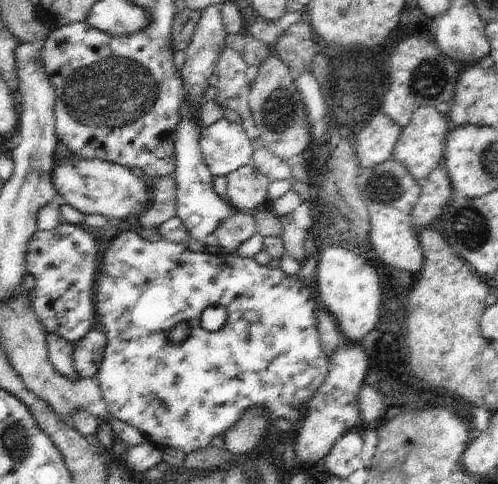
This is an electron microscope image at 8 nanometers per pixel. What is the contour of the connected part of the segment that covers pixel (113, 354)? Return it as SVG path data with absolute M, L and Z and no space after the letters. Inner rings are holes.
M133 231L119 233L113 241L109 241L109 245L107 245L107 249L103 253L101 267L99 267L99 273L97 273L97 289L95 289L93 299L95 299L95 321L97 321L97 327L103 329L105 337L107 337L105 355L103 355L101 367L99 367L97 375L95 375L95 379L99 381L99 387L101 387L101 397L105 401L105 409L107 409L109 417L133 425L147 439L147 443L155 445L161 451L179 449L187 457L193 451L205 449L205 447L209 447L209 443L215 437L223 439L225 431L229 427L233 427L247 409L253 409L253 407L263 407L265 413L267 413L267 427L265 427L265 433L263 433L261 439L265 439L267 435L275 433L283 441L287 441L287 439L293 441L301 419L305 419L305 415L307 415L309 401L325 385L327 375L331 371L329 357L321 349L319 331L317 331L317 317L315 317L315 301L311 299L309 287L305 287L301 279L289 277L281 269L273 269L269 265L257 265L249 257L239 257L235 253L233 255L225 255L225 253L223 255L193 253L193 251L187 249L187 243L179 243L177 245L177 243L171 243L171 241L165 241L165 239L161 239L157 243L151 243L151 241L141 239ZM215 305L223 305L227 309L227 319L225 319L225 323L223 323L223 327L219 331L209 333L209 331L205 331L199 325L199 319L201 319L201 313L207 307L215 307ZM181 321L189 323L189 337L181 345L171 345L167 341L167 331L171 331Z

